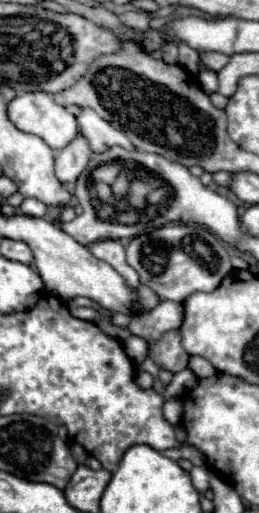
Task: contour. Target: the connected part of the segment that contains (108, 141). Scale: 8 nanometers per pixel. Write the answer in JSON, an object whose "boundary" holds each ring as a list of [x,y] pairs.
{"boundary":[[[81,109],[81,113],[77,115],[77,123],[79,123],[81,135],[87,139],[93,151],[105,151],[107,147],[113,147],[113,145],[135,149],[121,131],[113,129],[105,119],[101,119],[91,109]]]}

